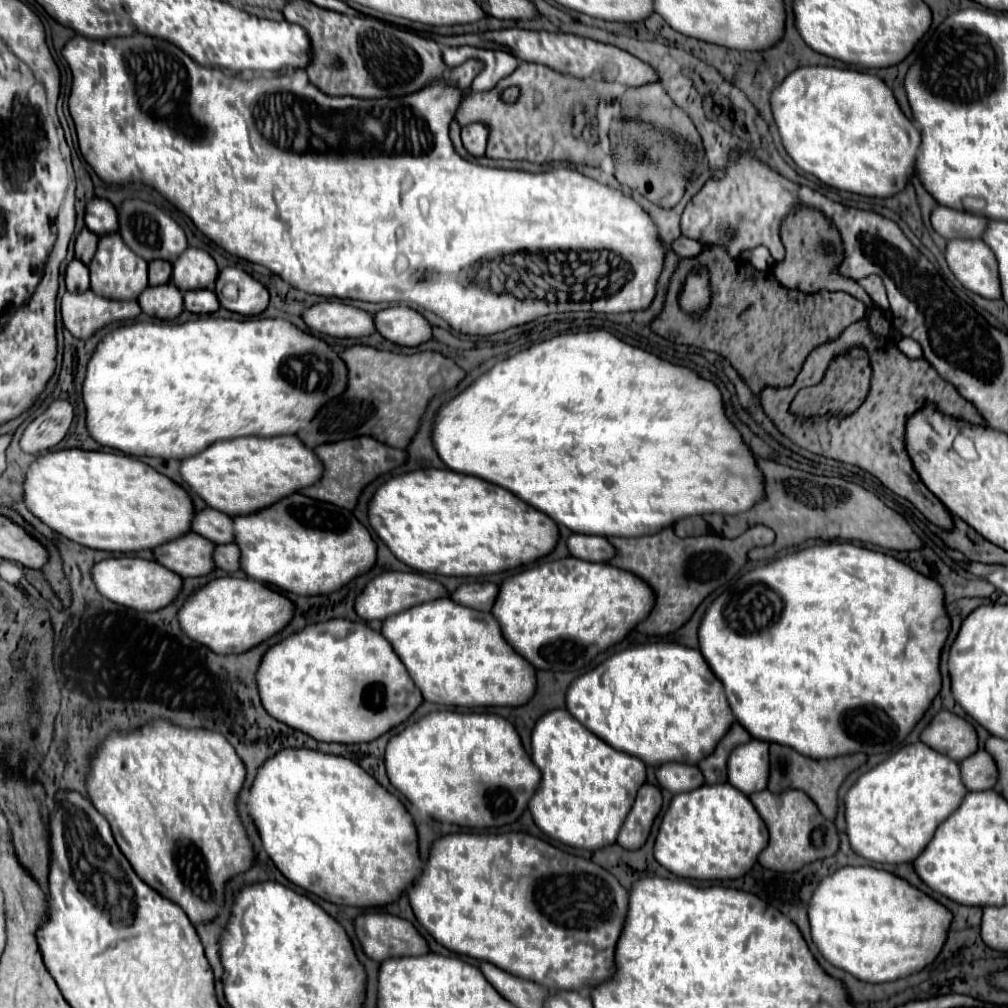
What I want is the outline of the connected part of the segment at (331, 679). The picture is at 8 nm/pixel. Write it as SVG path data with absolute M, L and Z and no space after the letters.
M346 619L308 625L304 631L280 641L264 655L256 679L262 705L274 719L314 737L316 741L334 741L346 745L378 739L392 727L404 723L424 701L404 663L398 659L398 655L394 655L390 643L386 643L386 637L364 623Z

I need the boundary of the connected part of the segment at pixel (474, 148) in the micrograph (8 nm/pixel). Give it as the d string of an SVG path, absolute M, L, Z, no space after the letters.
M472 123L462 129L462 143L464 149L474 155L482 157L486 151L486 139L488 139L488 129L482 123Z

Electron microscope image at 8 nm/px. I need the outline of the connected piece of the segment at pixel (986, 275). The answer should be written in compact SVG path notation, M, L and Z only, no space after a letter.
M982 239L948 241L946 261L966 289L984 299L1002 299L998 261Z

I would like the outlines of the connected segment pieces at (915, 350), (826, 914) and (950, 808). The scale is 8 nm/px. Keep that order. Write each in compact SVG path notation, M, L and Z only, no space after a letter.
M902 338L898 343L898 348L911 359L923 357L921 346L911 338Z
M842 867L834 875L828 875L816 887L810 907L808 907L812 939L822 951L822 955L836 967L852 973L860 981L868 983L886 983L912 973L922 971L934 963L940 955L946 933L952 923L952 913L930 895L922 893L906 879L896 877L890 871L874 867Z
M926 743L906 745L884 763L864 773L846 793L846 833L850 845L858 855L876 863L912 863L932 841L936 827L958 809L966 793L968 789L962 783L956 761L930 749Z

